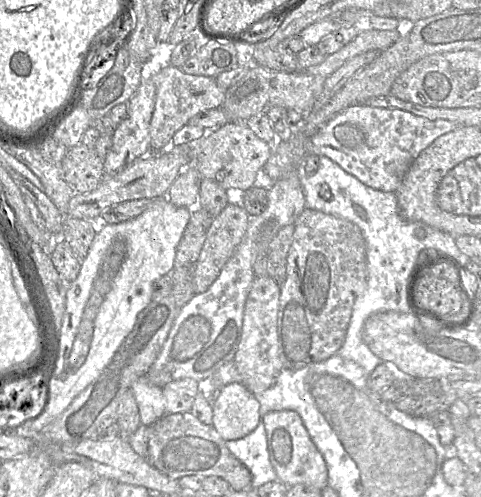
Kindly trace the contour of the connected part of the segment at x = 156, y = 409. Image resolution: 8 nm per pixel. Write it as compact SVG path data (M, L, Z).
M147 375L134 381L131 390L137 402L143 426L149 428L167 414L163 388L152 384Z

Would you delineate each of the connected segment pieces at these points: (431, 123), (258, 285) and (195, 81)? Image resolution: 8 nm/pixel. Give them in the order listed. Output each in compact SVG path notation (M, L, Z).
M355 105L340 112L308 140L277 141L264 165L259 183L268 189L297 166L308 154L326 156L368 187L395 193L412 162L438 137L462 127L448 120L429 120L399 109Z
M271 276L255 277L246 299L242 336L234 362L242 384L252 393L272 387L283 368L277 332L280 291L281 287Z
M172 65L147 77L151 78L156 87L154 110L150 122L150 147L154 152L167 150L173 135L188 124L192 117L206 110L219 108L224 102L226 90L218 87L215 77L186 74Z

